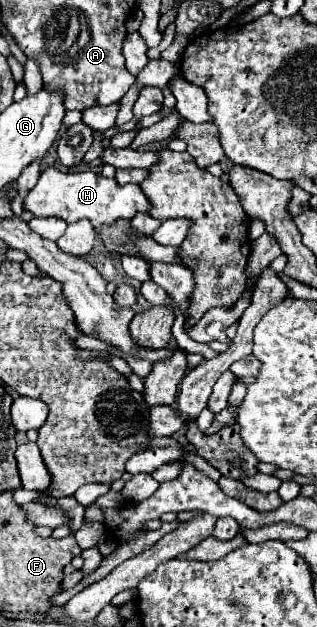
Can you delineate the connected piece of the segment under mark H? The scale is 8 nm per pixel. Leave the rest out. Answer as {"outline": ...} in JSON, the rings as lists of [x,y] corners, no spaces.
{"outline":[[[53,167],[45,169],[37,185],[25,197],[25,209],[35,217],[59,217],[65,223],[75,223],[79,219],[89,219],[95,229],[103,225],[113,225],[119,219],[131,219],[135,213],[149,213],[151,205],[139,185],[117,185],[99,173],[61,173]]]}

